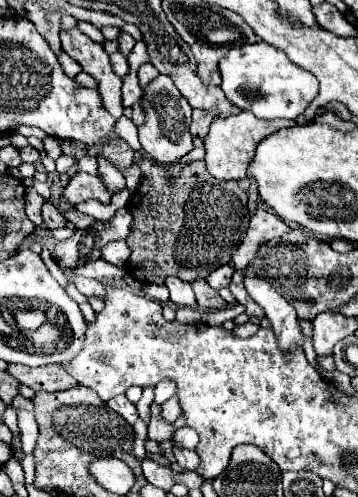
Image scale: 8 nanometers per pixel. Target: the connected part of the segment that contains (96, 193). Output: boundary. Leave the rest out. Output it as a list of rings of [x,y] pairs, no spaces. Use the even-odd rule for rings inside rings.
[[[77,173],[67,183],[63,195],[71,205],[77,205],[77,203],[87,201],[87,199],[97,199],[105,205],[111,203],[111,193],[105,189],[101,179],[97,175],[89,175],[89,173]]]

